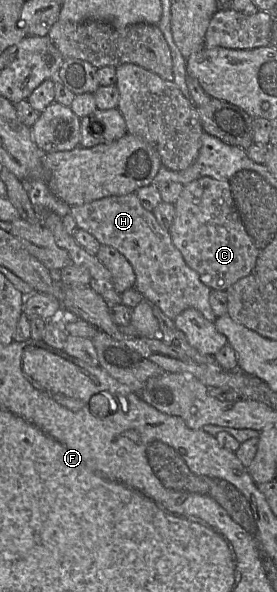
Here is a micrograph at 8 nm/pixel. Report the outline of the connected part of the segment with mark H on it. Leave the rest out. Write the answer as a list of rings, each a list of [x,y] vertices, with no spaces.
[[[135,193],[108,196],[87,204],[72,206],[69,214],[74,218],[77,228],[92,234],[101,245],[111,246],[125,256],[135,272],[134,288],[169,319],[173,320],[189,308],[198,310],[211,322],[217,318],[209,304],[212,289],[187,265],[181,252],[172,242],[169,229],[161,226],[152,211],[141,205]]]

